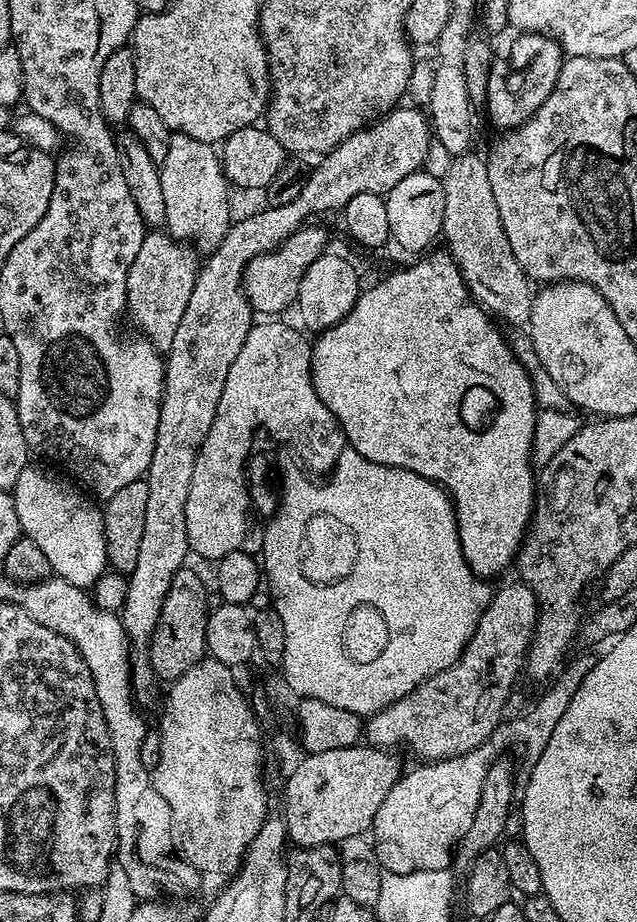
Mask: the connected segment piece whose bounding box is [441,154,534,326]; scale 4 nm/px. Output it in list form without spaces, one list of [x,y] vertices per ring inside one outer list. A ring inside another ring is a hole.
[[[472,155],[455,157],[450,170],[446,170],[442,178],[445,190],[445,213],[442,215],[441,224],[442,240],[448,243],[446,251],[458,266],[472,299],[498,320],[500,318],[508,324],[516,324],[512,326],[524,326],[528,323],[534,303],[534,288],[522,266],[518,266],[518,258],[514,258],[514,250],[510,250],[506,230],[502,230],[502,218],[498,218],[494,190],[490,190],[490,174],[485,157]]]

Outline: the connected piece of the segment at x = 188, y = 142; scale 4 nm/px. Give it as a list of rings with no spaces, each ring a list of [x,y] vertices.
[[[173,134],[166,146],[166,158],[160,163],[162,178],[162,195],[166,201],[166,231],[173,240],[181,241],[191,246],[197,253],[209,254],[222,242],[233,223],[234,215],[228,209],[228,191],[230,185],[224,177],[222,156],[213,145],[198,142],[198,138],[190,138]]]

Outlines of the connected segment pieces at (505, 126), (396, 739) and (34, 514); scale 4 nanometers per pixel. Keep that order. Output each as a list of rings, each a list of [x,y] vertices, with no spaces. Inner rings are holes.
[[[526,32],[517,37],[508,48],[508,57],[497,59],[488,69],[486,109],[489,122],[499,130],[511,130],[526,123],[540,109],[542,102],[550,98],[566,59],[551,36]]]
[[[523,582],[515,583],[508,584],[505,588],[497,587],[493,591],[492,600],[476,623],[476,629],[470,642],[464,647],[464,653],[451,668],[428,677],[416,685],[411,695],[403,696],[398,702],[367,717],[366,740],[369,745],[389,750],[405,748],[406,751],[421,756],[421,761],[431,762],[464,755],[479,748],[490,738],[491,731],[505,715],[504,707],[508,704],[512,683],[519,672],[521,675],[522,661],[527,657],[528,645],[532,643],[532,633],[536,630],[538,609],[534,594]]]
[[[36,464],[22,470],[12,489],[20,529],[27,539],[38,543],[57,577],[86,590],[93,587],[108,568],[103,511],[92,504],[91,497],[82,497],[77,485],[52,472]]]

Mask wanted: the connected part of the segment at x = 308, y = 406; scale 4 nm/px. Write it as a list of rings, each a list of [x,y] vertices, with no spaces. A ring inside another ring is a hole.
[[[253,323],[250,334],[246,334],[242,350],[238,350],[238,358],[234,358],[226,374],[226,386],[222,386],[222,398],[218,402],[214,426],[210,426],[210,434],[206,434],[194,462],[194,478],[190,478],[190,494],[186,497],[186,538],[189,549],[195,555],[197,552],[211,562],[220,561],[231,551],[242,551],[249,547],[248,535],[252,532],[252,520],[248,517],[250,480],[246,469],[250,463],[248,451],[252,448],[252,435],[259,428],[265,428],[278,443],[289,444],[294,451],[300,452],[304,459],[303,467],[309,473],[331,473],[340,463],[340,455],[346,447],[340,424],[334,414],[330,414],[322,398],[318,398],[312,385],[312,344],[307,340],[309,337],[299,327],[296,328],[288,324]]]

